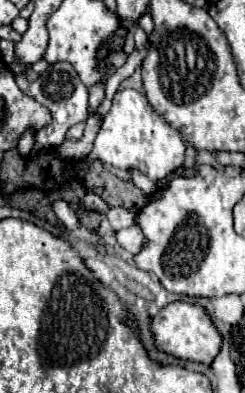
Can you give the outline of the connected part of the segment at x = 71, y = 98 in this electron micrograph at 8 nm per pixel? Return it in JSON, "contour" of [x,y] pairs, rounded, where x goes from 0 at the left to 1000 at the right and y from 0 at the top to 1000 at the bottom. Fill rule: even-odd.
{"contour":[[[245,155],[245,160],[220,160],[220,165],[196,165],[196,176],[114,216],[114,232],[106,237],[131,237],[131,247],[171,262],[180,272],[196,272],[196,282],[212,288],[212,313],[180,328],[163,328],[139,349],[139,374],[131,374],[131,394],[147,394],[147,384],[188,384],[196,374],[229,374],[261,359],[261,338],[327,313],[327,308],[351,308],[359,303],[359,226],[351,216],[327,206],[327,196],[310,191],[302,170],[269,155]]]}

